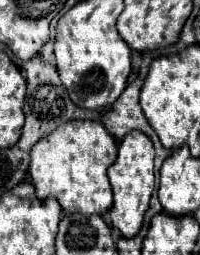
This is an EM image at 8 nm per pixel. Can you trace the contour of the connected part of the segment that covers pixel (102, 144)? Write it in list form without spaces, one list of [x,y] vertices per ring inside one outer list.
[[[69,120],[31,148],[29,176],[37,198],[57,198],[65,212],[103,214],[113,204],[107,168],[117,158],[117,140],[95,120]]]

